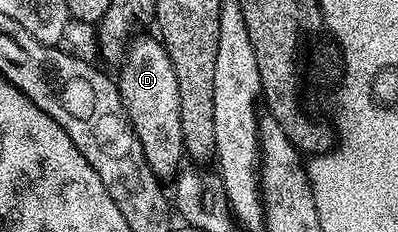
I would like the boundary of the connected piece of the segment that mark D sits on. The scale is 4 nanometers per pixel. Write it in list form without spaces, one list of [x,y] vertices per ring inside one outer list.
[[[158,36],[138,37],[128,45],[126,57],[118,70],[120,73],[119,77],[117,76],[117,84],[121,103],[141,143],[141,151],[145,151],[145,163],[149,163],[155,177],[171,179],[180,172],[184,164],[182,161],[185,161],[177,75],[167,54],[168,48]]]

